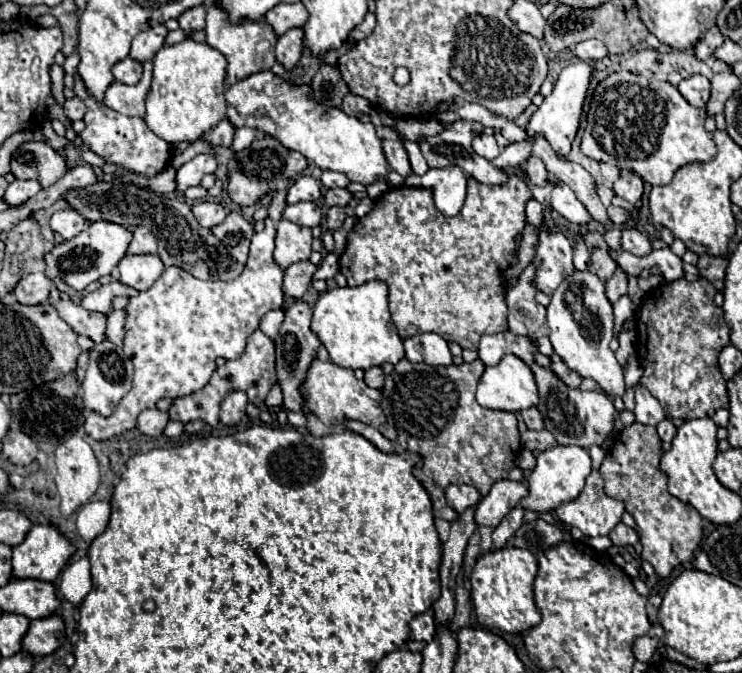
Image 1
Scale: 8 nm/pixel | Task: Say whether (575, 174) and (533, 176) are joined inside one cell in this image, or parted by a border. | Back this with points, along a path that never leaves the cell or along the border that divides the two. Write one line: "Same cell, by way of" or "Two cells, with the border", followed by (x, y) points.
Two cells, with the border (530, 156), (535, 156), (539, 159), (542, 159), (542, 162), (545, 164), (548, 173)

